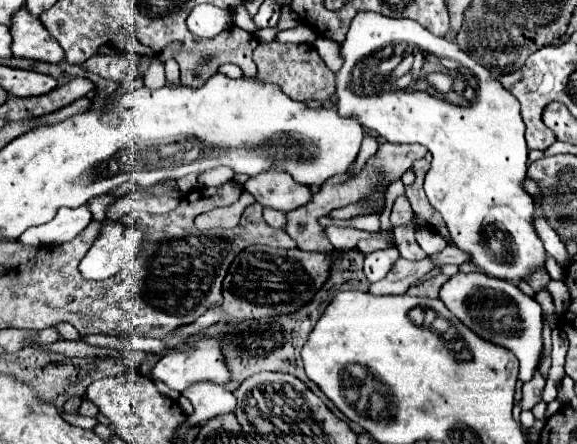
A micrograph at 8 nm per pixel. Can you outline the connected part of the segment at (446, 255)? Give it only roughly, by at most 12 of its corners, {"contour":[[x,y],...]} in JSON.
{"contour":[[447,246],[431,254],[435,266],[463,264],[469,260],[459,248]]}

